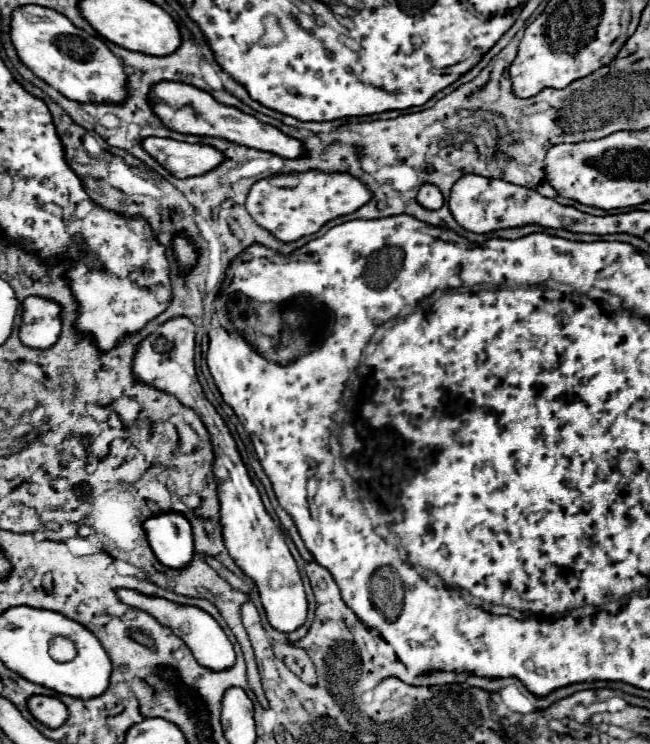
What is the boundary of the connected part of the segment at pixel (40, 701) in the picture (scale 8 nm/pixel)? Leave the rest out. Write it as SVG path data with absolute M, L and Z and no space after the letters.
M42 694L30 696L28 710L38 722L42 722L48 728L60 728L68 718L66 706L54 696L42 696Z

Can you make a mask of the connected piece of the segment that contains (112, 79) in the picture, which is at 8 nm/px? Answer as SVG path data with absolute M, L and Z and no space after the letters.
M28 4L14 10L10 38L20 62L46 84L76 102L122 102L126 98L126 72L102 38L76 28L56 10Z

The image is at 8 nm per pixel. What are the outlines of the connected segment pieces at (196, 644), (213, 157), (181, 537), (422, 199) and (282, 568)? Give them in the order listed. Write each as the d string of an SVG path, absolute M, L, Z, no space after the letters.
M118 588L116 596L120 598L120 602L148 612L162 626L170 628L180 640L184 640L184 644L192 650L192 654L196 656L196 660L202 666L212 668L212 670L226 670L226 668L230 668L234 664L234 658L236 658L234 648L232 648L228 636L224 634L224 630L220 628L220 624L208 612L204 612L204 610L200 610L196 606L184 606L184 604L176 604L172 600L166 600L166 598L148 596L148 594L142 594L138 590L132 590L132 588Z
M144 138L142 148L176 178L206 174L224 160L222 152L216 152L214 148L176 142L170 138Z
M170 510L146 518L144 532L152 552L164 566L184 568L192 560L192 526L182 512Z
M424 184L420 190L418 190L418 204L426 210L438 210L442 208L444 204L444 198L440 194L440 190L432 184Z
M202 400L202 404L188 406L188 408L192 408L200 416L200 420L210 432L210 442L214 448L214 476L220 476L218 500L220 500L220 524L222 524L222 536L224 536L226 550L234 558L238 568L248 578L254 580L260 592L260 600L266 610L268 622L280 632L292 632L306 622L308 604L306 604L306 594L304 594L298 566L288 550L282 530L276 526L276 522L266 512L260 492L254 486L236 450L236 442L228 426L220 418L220 414L214 410L214 406L208 400L206 402Z

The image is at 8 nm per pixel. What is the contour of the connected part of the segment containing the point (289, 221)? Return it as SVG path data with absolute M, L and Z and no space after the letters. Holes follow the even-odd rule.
M302 172L296 178L270 176L258 180L246 198L246 210L258 226L268 230L276 240L288 244L306 234L316 234L324 222L356 212L370 200L370 190L350 174L324 174L324 172ZM306 200L314 204L306 204Z

